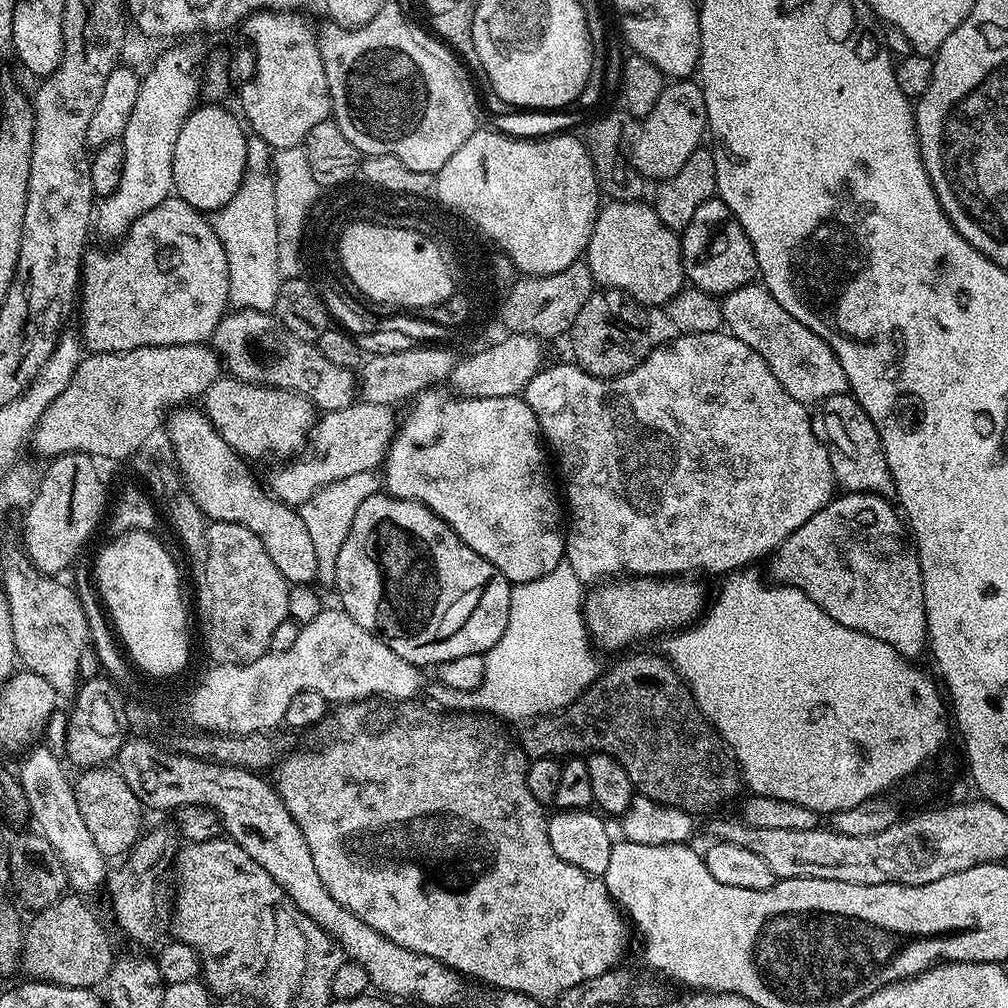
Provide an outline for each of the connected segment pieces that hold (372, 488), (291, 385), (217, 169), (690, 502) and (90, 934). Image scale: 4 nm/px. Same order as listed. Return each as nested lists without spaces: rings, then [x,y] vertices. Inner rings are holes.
[[[375,471],[350,474],[350,478],[330,482],[330,486],[318,490],[305,504],[299,505],[300,517],[302,522],[306,522],[306,530],[314,545],[314,554],[318,557],[319,583],[335,585],[338,553],[342,551],[342,542],[346,542],[346,534],[350,534],[350,526],[354,526],[354,514],[358,514],[358,506],[362,506],[366,498],[377,495],[381,488],[381,477]]]
[[[242,309],[229,311],[218,322],[211,343],[223,367],[243,384],[261,384],[302,394],[321,413],[346,410],[358,396],[358,376],[353,369],[334,366],[315,343],[300,340],[286,330],[271,311]]]
[[[216,104],[193,108],[182,130],[178,130],[178,142],[174,142],[172,186],[175,195],[205,214],[213,214],[230,202],[246,170],[248,136],[245,125],[233,112]]]
[[[721,330],[718,332],[690,332],[680,334],[675,337],[669,344],[660,344],[651,349],[646,359],[638,366],[634,366],[634,370],[630,370],[621,376],[592,376],[586,370],[582,370],[576,363],[567,362],[568,364],[556,364],[541,368],[539,374],[534,378],[530,378],[530,382],[524,387],[523,398],[530,406],[530,410],[534,410],[534,418],[538,418],[538,426],[542,433],[543,439],[546,441],[547,447],[554,453],[554,460],[560,463],[560,472],[564,475],[564,488],[568,491],[568,500],[566,496],[566,535],[564,538],[564,560],[570,566],[570,570],[574,570],[574,574],[578,574],[578,578],[582,582],[588,580],[596,580],[592,582],[600,582],[605,578],[635,578],[637,576],[651,576],[653,578],[684,578],[689,574],[700,574],[696,572],[709,572],[712,576],[723,577],[725,574],[731,574],[737,570],[747,569],[755,560],[769,557],[782,542],[786,542],[786,538],[790,538],[790,534],[794,534],[794,530],[798,530],[798,526],[802,526],[802,522],[810,522],[810,518],[814,518],[814,514],[818,514],[818,510],[822,510],[828,505],[828,501],[833,499],[834,491],[837,487],[836,479],[832,473],[830,466],[830,454],[826,450],[826,446],[814,434],[812,429],[812,418],[809,409],[803,404],[799,404],[794,398],[790,398],[790,394],[786,394],[786,390],[782,386],[782,382],[778,382],[778,378],[774,378],[774,370],[770,370],[770,366],[766,366],[766,362],[754,350],[750,350],[750,346],[746,346],[746,342],[742,342],[738,338],[734,338],[731,332]]]
[[[64,894],[55,903],[41,907],[37,916],[27,921],[20,968],[28,971],[33,981],[67,988],[95,989],[103,985],[114,963],[112,944],[95,910],[84,900],[87,899],[76,894]]]

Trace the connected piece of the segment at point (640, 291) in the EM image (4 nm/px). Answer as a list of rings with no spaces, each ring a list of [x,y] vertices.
[[[618,200],[601,207],[590,234],[586,262],[601,289],[617,288],[640,304],[666,306],[686,284],[680,236],[665,226],[651,203],[644,203]]]

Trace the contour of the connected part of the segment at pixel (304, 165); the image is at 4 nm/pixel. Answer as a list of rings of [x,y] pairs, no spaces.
[[[302,146],[275,149],[272,158],[274,182],[274,211],[277,214],[278,270],[281,277],[296,278],[301,275],[302,245],[304,230],[313,206],[322,196],[318,182],[314,182],[314,173],[310,170],[310,158]]]

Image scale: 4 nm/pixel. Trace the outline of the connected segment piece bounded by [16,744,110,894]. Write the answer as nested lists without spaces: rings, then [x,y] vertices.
[[[45,745],[29,749],[16,770],[16,777],[23,788],[26,804],[31,819],[34,818],[43,843],[53,848],[58,861],[65,870],[67,887],[76,894],[96,892],[105,887],[110,871],[110,864],[96,846],[92,835],[86,828],[85,820],[79,813],[76,791],[71,779],[67,778],[59,757]]]

